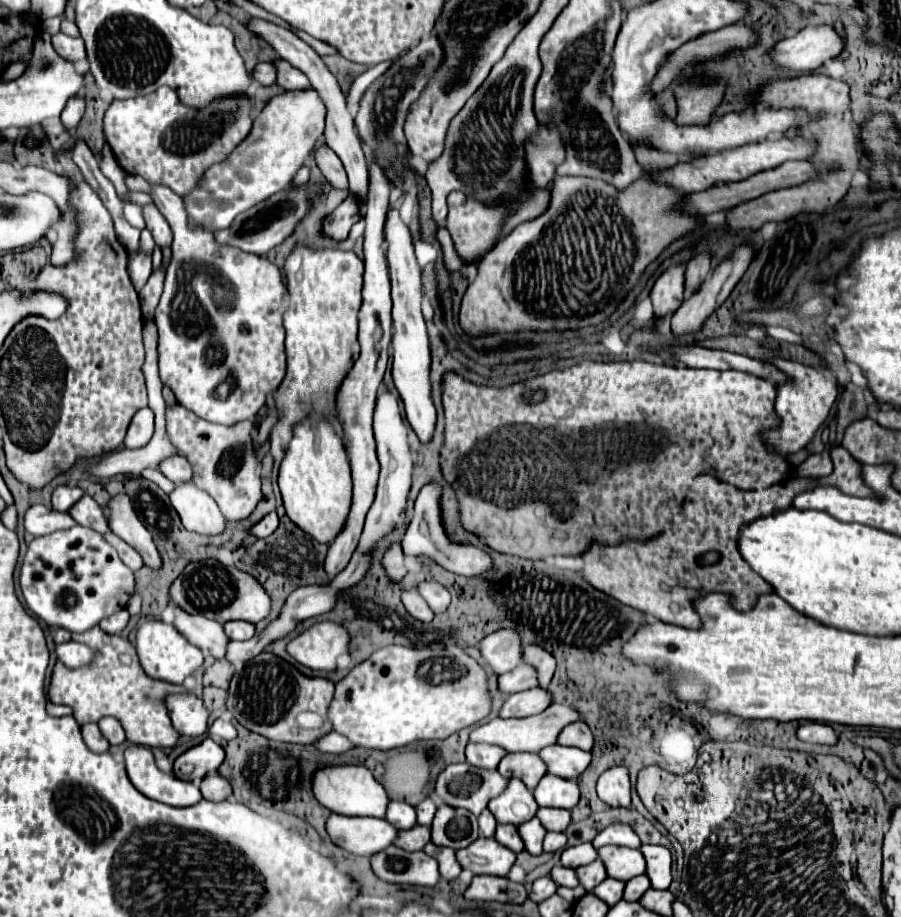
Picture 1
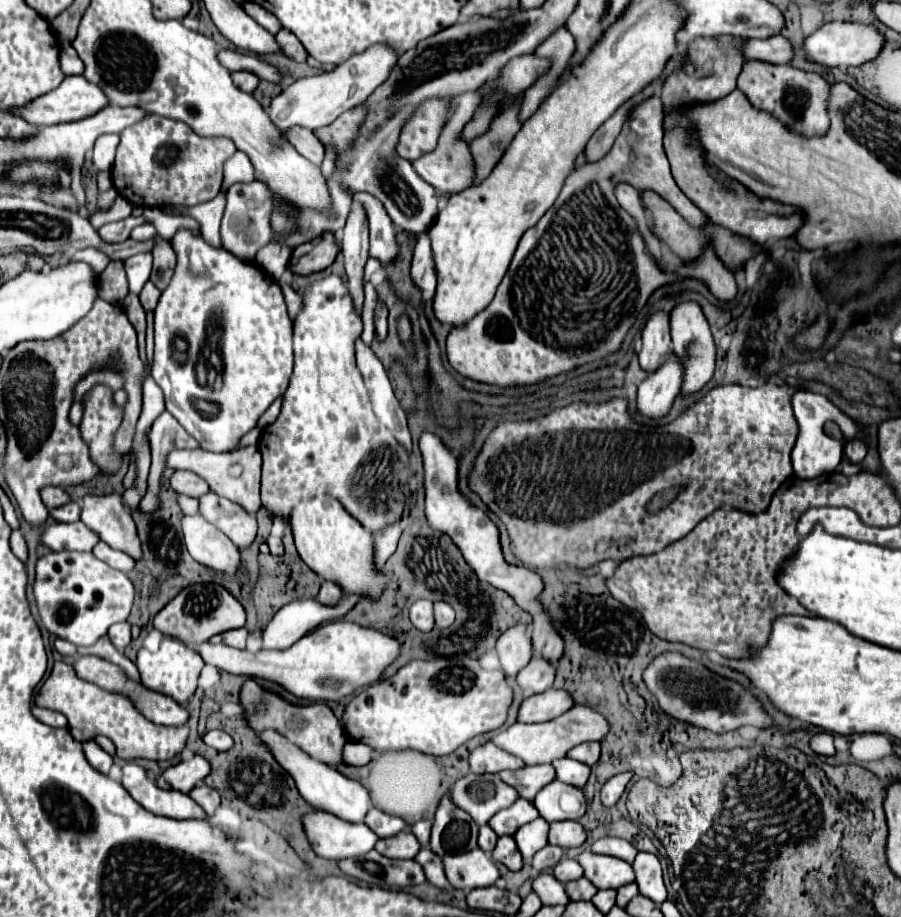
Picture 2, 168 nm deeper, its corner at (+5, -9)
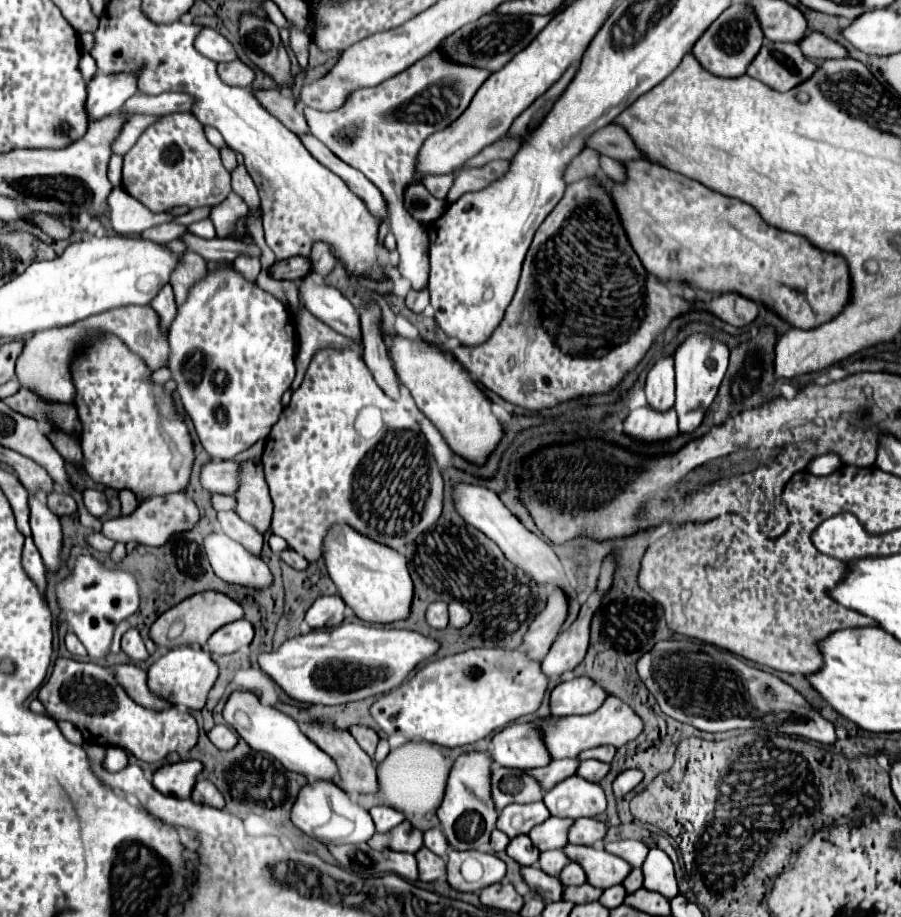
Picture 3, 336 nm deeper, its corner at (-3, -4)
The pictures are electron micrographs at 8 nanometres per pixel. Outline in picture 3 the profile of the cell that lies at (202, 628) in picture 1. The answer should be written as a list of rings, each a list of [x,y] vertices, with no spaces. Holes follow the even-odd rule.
[[[342,623],[332,629],[316,629],[308,635],[288,639],[278,651],[262,653],[258,663],[262,671],[284,689],[288,697],[310,705],[342,705],[348,701],[360,701],[396,689],[422,661],[432,657],[438,649],[440,643],[436,639],[424,637],[414,631],[390,629],[370,623]]]

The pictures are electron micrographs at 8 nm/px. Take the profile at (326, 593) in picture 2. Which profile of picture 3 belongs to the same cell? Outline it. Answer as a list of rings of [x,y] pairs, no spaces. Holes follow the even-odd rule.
[[[340,595],[320,597],[314,601],[314,605],[308,609],[304,621],[310,625],[310,629],[322,629],[322,627],[336,627],[344,621],[344,601]]]

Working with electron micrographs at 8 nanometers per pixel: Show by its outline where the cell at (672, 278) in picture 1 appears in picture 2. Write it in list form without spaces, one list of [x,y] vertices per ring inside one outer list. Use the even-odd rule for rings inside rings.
[[[656,310],[642,330],[642,350],[638,354],[640,366],[648,372],[654,372],[656,364],[664,360],[664,352],[670,352],[670,348],[670,314]]]

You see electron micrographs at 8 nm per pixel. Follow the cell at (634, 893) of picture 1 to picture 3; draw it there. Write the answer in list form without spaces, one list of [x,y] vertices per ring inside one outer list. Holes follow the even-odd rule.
[[[632,869],[630,875],[622,881],[622,885],[624,885],[624,889],[626,889],[628,893],[640,889],[640,887],[642,887],[642,869]]]

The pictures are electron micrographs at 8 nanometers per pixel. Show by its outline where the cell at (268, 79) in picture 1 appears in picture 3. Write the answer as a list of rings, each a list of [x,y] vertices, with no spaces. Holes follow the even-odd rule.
[[[234,59],[230,63],[218,63],[218,75],[226,85],[234,87],[248,87],[254,81],[254,71],[240,59]]]

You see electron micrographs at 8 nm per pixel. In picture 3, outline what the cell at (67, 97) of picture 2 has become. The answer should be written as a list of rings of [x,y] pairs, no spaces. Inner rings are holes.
[[[132,73],[96,75],[88,85],[88,115],[90,119],[102,119],[122,109],[122,105],[138,93],[138,79]]]

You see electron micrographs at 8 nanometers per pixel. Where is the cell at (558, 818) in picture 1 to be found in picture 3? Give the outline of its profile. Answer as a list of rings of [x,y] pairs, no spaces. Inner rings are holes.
[[[576,819],[568,833],[568,841],[574,845],[596,845],[604,837],[606,825],[598,819]]]

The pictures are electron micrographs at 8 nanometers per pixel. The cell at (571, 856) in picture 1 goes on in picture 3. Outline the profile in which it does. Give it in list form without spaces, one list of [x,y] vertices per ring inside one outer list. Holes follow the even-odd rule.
[[[568,863],[564,867],[564,871],[560,873],[560,883],[562,885],[582,885],[582,883],[586,883],[584,869],[578,863]]]

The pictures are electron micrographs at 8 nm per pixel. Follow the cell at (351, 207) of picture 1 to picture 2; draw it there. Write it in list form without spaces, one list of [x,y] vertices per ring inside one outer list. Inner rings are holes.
[[[324,232],[318,238],[300,244],[292,256],[288,268],[296,274],[310,274],[328,268],[340,252],[340,246],[332,232]]]

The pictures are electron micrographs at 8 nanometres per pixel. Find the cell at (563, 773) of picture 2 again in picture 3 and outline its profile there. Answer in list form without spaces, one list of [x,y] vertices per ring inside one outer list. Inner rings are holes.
[[[582,761],[578,767],[578,775],[594,783],[600,783],[608,775],[608,771],[610,771],[610,763],[602,763],[602,761]]]

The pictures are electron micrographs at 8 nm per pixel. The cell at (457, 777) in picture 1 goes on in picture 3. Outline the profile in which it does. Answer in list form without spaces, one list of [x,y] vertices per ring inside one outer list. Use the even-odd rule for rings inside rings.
[[[494,767],[492,771],[492,799],[496,809],[504,809],[510,803],[536,803],[544,793],[540,783],[524,769]]]

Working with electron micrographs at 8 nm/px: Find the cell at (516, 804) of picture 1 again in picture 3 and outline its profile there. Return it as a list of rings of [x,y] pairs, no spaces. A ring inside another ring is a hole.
[[[528,803],[528,805],[508,805],[500,811],[496,827],[504,831],[508,837],[528,835],[532,827],[544,823],[550,817],[546,805],[540,803]]]

